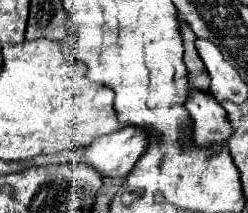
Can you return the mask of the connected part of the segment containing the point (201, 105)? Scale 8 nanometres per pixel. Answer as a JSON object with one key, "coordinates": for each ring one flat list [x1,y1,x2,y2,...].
{"coordinates":[[192,88,188,96,188,112,192,116,193,136,200,146,228,140,232,134,232,122,218,100,212,100,208,92,198,92]]}

